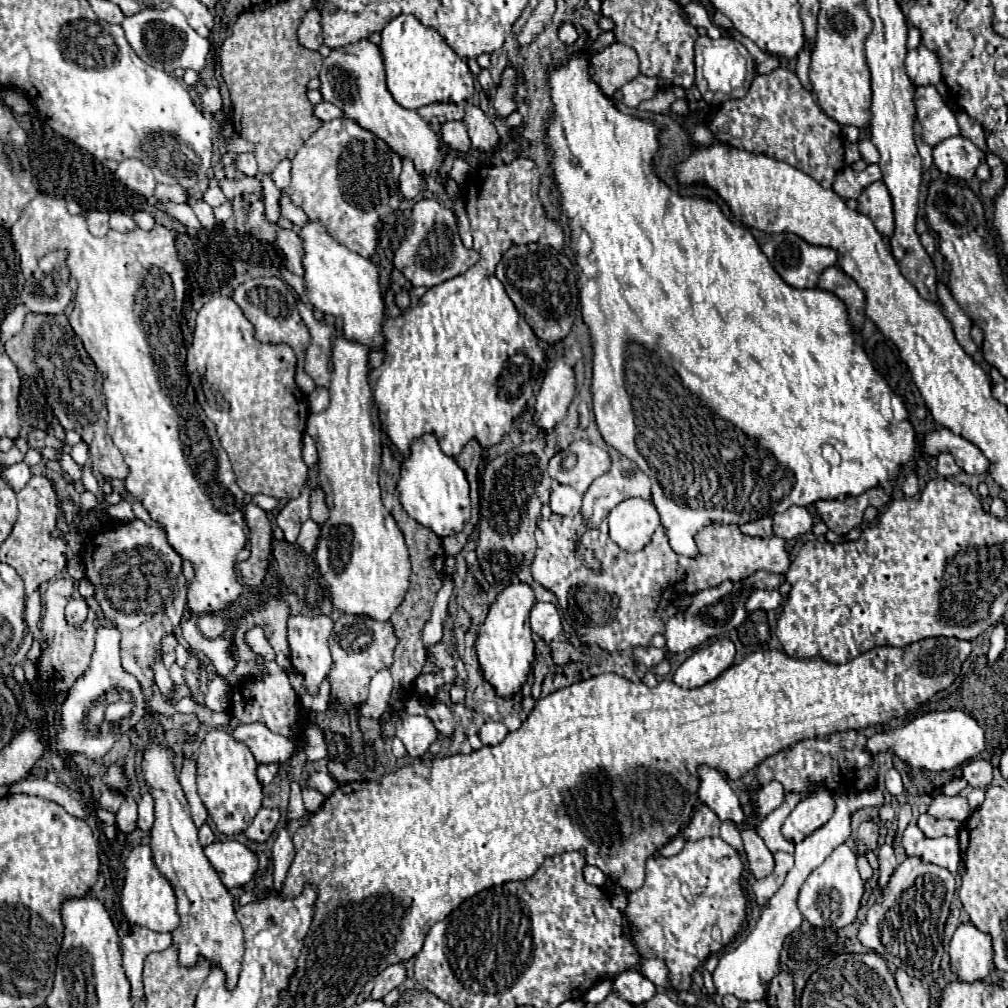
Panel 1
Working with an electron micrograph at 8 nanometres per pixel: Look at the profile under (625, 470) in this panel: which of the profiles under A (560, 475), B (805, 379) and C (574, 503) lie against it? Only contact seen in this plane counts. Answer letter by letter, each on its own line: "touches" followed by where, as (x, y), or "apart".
A: touches (599, 476)
B: touches (640, 470)
C: touches (581, 503)

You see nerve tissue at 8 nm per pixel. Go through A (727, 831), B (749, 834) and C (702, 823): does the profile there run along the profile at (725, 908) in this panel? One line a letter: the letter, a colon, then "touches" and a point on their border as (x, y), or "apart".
A: touches (730, 845)
B: touches (744, 861)
C: touches (702, 838)

